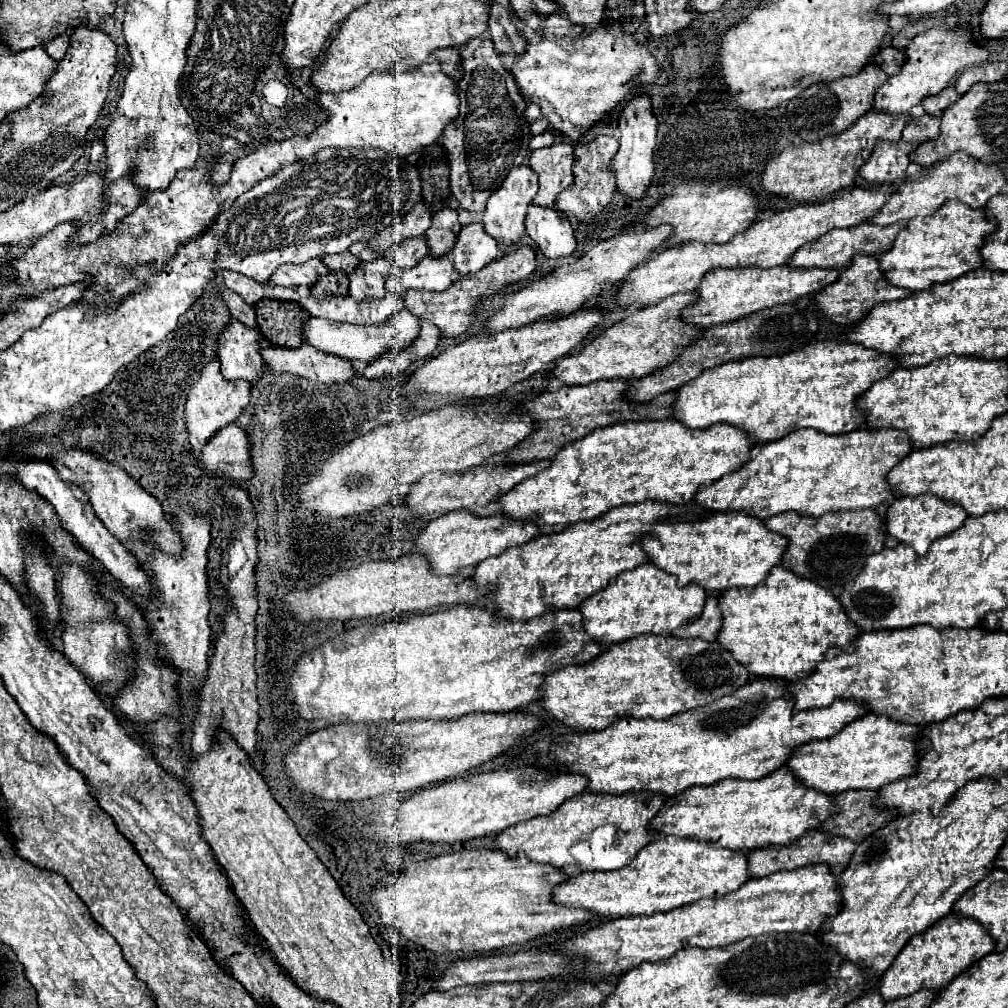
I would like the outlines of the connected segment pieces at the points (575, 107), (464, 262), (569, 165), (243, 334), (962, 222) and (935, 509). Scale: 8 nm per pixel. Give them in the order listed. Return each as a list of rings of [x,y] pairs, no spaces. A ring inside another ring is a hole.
[[[547,24],[541,42],[537,46],[529,44],[527,52],[515,58],[513,76],[523,96],[539,104],[551,128],[571,140],[583,138],[589,128],[605,120],[621,102],[631,100],[633,84],[669,84],[653,54],[619,26],[599,26],[583,34],[581,26]]]
[[[481,224],[463,226],[453,248],[453,256],[453,266],[459,276],[475,274],[499,256],[497,240],[491,238]]]
[[[553,144],[547,148],[533,150],[527,164],[539,176],[539,192],[533,204],[553,208],[557,194],[573,182],[573,148],[567,144]],[[563,146],[567,150],[561,150]]]
[[[231,320],[219,338],[219,362],[221,374],[227,380],[247,380],[251,386],[263,376],[265,360],[259,354],[265,338],[257,328],[247,328],[241,322]]]
[[[947,202],[929,218],[913,218],[899,232],[893,248],[879,258],[887,282],[913,292],[927,290],[933,284],[951,282],[969,270],[983,266],[981,248],[985,238],[997,230],[983,210],[969,208],[963,202]]]
[[[921,494],[921,496],[913,496],[913,498],[911,496],[899,496],[889,506],[887,532],[891,536],[895,536],[899,542],[909,544],[919,556],[923,556],[929,550],[933,540],[951,534],[953,530],[963,526],[965,520],[967,520],[967,514],[959,504],[939,500],[937,496],[931,496],[931,494]]]

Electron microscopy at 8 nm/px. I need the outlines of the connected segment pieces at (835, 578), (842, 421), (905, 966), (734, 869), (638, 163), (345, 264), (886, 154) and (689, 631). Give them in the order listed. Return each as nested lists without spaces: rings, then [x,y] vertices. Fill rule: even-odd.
[[[849,510],[849,512],[827,512],[819,518],[803,516],[799,512],[781,512],[765,520],[769,530],[775,530],[789,538],[783,564],[795,574],[813,580],[823,588],[831,588],[841,594],[845,582],[857,578],[863,562],[883,550],[885,546],[885,524],[875,510]]]
[[[821,340],[799,350],[771,356],[771,358],[745,358],[739,362],[727,362],[713,370],[705,370],[699,378],[677,390],[677,402],[673,406],[673,418],[689,428],[707,428],[717,422],[727,422],[745,430],[755,442],[773,442],[797,428],[813,428],[825,434],[845,434],[863,428],[867,416],[857,408],[857,398],[877,380],[887,378],[899,364],[891,354],[863,348],[857,342],[847,340]]]
[[[947,914],[937,924],[933,924],[923,934],[913,936],[905,948],[897,954],[891,968],[883,974],[879,992],[885,1000],[895,1000],[903,996],[911,996],[923,988],[943,990],[951,984],[951,980],[967,970],[973,962],[981,960],[995,948],[995,940],[983,930],[979,922],[961,914]]]
[[[663,836],[641,848],[635,860],[621,870],[581,872],[571,876],[569,882],[563,882],[553,890],[553,900],[563,906],[591,910],[603,918],[651,916],[697,902],[701,898],[719,898],[731,894],[747,880],[751,880],[747,870],[747,852],[727,850],[697,838]]]
[[[639,96],[631,100],[619,118],[619,150],[613,158],[611,170],[617,180],[617,190],[633,200],[643,200],[647,196],[647,190],[655,178],[655,162],[653,162],[653,150],[655,150],[655,138],[657,138],[657,118],[651,112],[649,96]]]
[[[349,252],[325,256],[323,262],[331,272],[345,272],[345,274],[351,274],[351,270],[355,270],[355,266],[359,266],[359,260]]]
[[[903,140],[877,142],[869,160],[861,166],[859,176],[875,184],[901,182],[907,176],[911,146]]]
[[[711,592],[707,596],[705,610],[699,618],[689,622],[687,626],[679,628],[679,636],[683,638],[703,638],[703,640],[717,640],[719,628],[721,628],[721,610],[719,610],[719,594],[721,592]]]

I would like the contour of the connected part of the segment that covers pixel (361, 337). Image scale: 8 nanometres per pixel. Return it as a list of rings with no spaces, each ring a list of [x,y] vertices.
[[[403,308],[399,314],[393,314],[393,318],[389,318],[385,324],[381,326],[353,326],[353,324],[339,324],[339,322],[331,322],[325,318],[309,318],[305,322],[305,342],[315,346],[317,350],[341,356],[345,360],[361,360],[361,362],[375,362],[379,360],[379,356],[383,356],[385,352],[393,352],[393,354],[401,354],[403,350],[407,350],[415,338],[419,336],[421,326],[417,324],[417,316],[413,316],[407,308]]]

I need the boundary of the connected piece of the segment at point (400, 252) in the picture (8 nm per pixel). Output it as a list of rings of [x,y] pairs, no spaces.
[[[423,236],[421,238],[407,238],[401,244],[387,250],[387,254],[385,254],[385,258],[391,262],[391,266],[397,272],[417,266],[419,258],[425,258],[425,256],[427,256],[427,244],[425,244]]]

